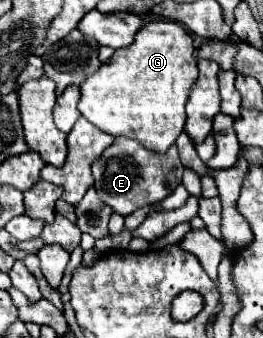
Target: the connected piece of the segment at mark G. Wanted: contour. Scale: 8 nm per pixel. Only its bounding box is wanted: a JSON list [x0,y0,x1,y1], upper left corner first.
[78,20,198,152]

